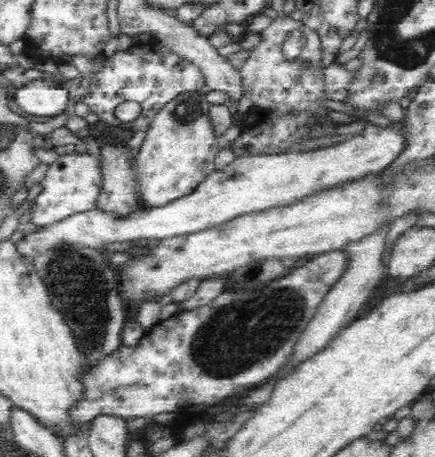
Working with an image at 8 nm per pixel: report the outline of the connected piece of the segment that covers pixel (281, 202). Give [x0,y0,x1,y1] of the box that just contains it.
[17,122,402,255]

